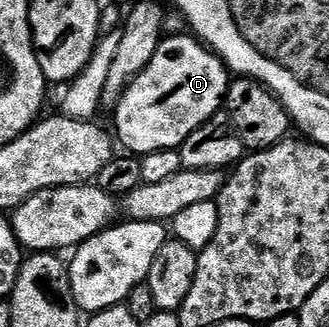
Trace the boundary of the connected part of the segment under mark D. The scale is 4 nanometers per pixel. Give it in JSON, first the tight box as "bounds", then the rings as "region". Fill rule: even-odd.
{"bounds":[113,34,232,158],"region":[[[190,34],[166,36],[158,43],[156,54],[152,54],[152,62],[148,62],[142,73],[126,87],[117,108],[113,109],[114,124],[118,127],[117,143],[121,147],[123,144],[127,153],[139,158],[169,148],[181,149],[188,134],[208,122],[208,118],[215,116],[223,107],[226,91],[230,89],[231,83],[232,76],[226,65],[201,40]]]}

